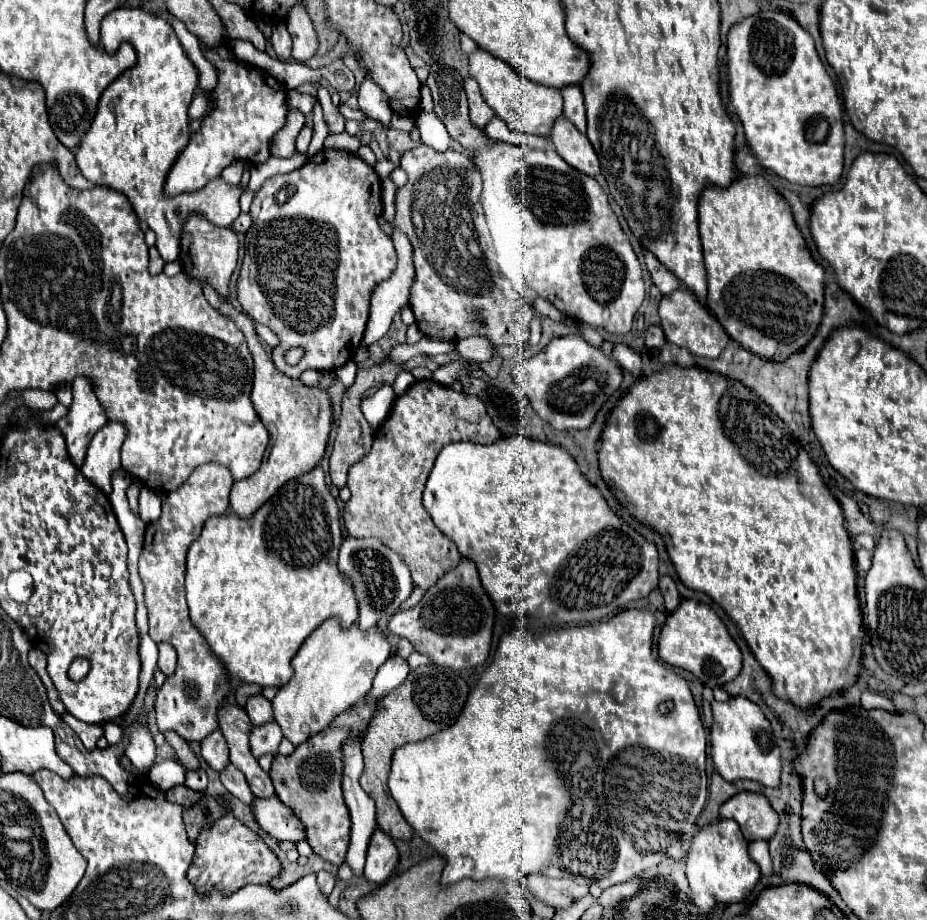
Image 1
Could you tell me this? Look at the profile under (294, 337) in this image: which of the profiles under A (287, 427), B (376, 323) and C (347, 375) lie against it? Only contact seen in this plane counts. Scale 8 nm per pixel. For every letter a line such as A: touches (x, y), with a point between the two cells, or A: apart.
A: touches (279, 369)
B: touches (376, 287)
C: touches (343, 365)

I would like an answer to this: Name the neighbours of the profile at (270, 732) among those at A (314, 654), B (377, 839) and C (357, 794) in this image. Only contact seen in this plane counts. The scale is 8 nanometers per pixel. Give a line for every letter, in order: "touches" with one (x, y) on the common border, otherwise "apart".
A: touches (279, 726)
B: apart
C: apart

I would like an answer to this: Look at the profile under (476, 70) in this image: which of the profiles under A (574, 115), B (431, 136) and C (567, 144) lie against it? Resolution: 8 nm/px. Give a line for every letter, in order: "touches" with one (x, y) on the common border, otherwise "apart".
A: touches (563, 102)
B: apart
C: touches (554, 124)

